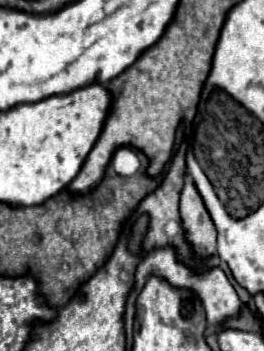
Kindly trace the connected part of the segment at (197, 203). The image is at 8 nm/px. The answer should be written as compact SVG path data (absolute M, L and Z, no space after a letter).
M189 176L185 178L185 186L181 192L181 218L187 240L195 246L197 254L211 256L217 244L217 230L209 212L205 210L205 202L197 186L193 186L193 178Z

